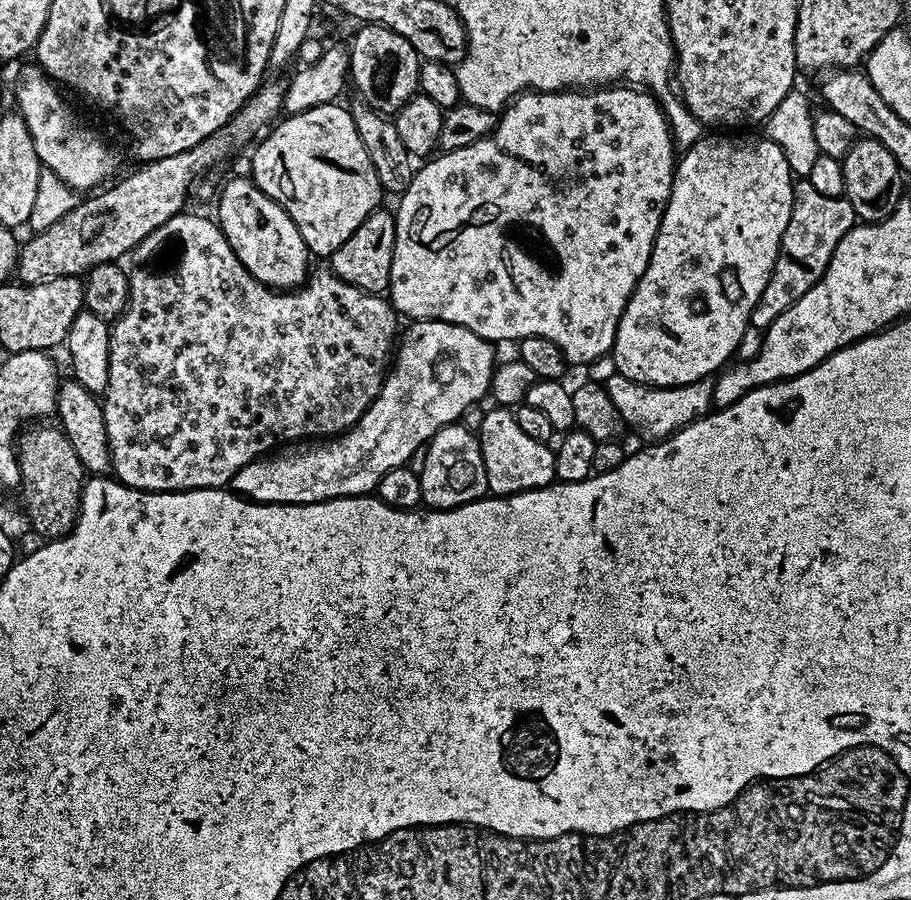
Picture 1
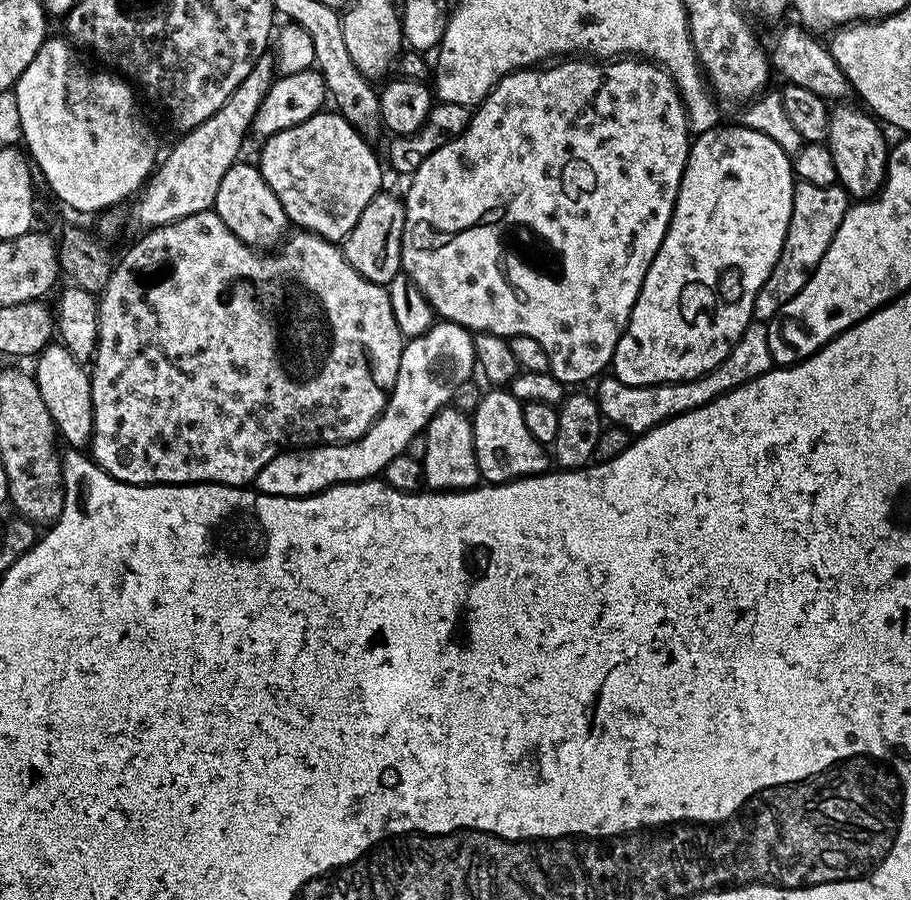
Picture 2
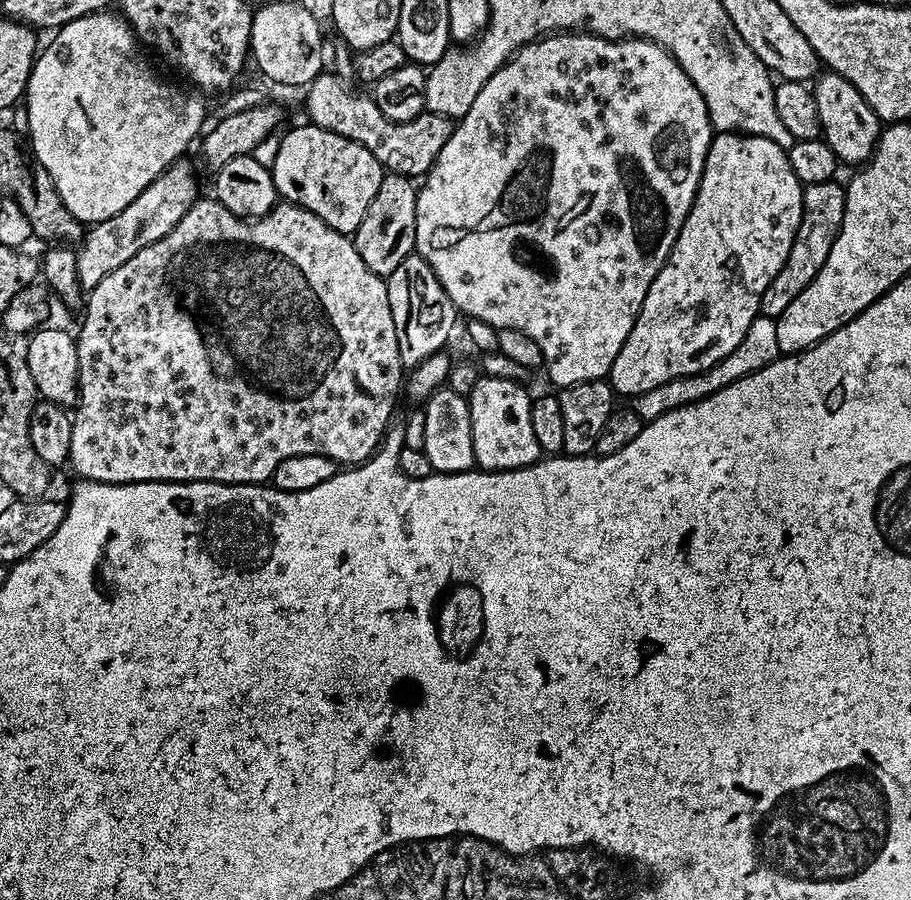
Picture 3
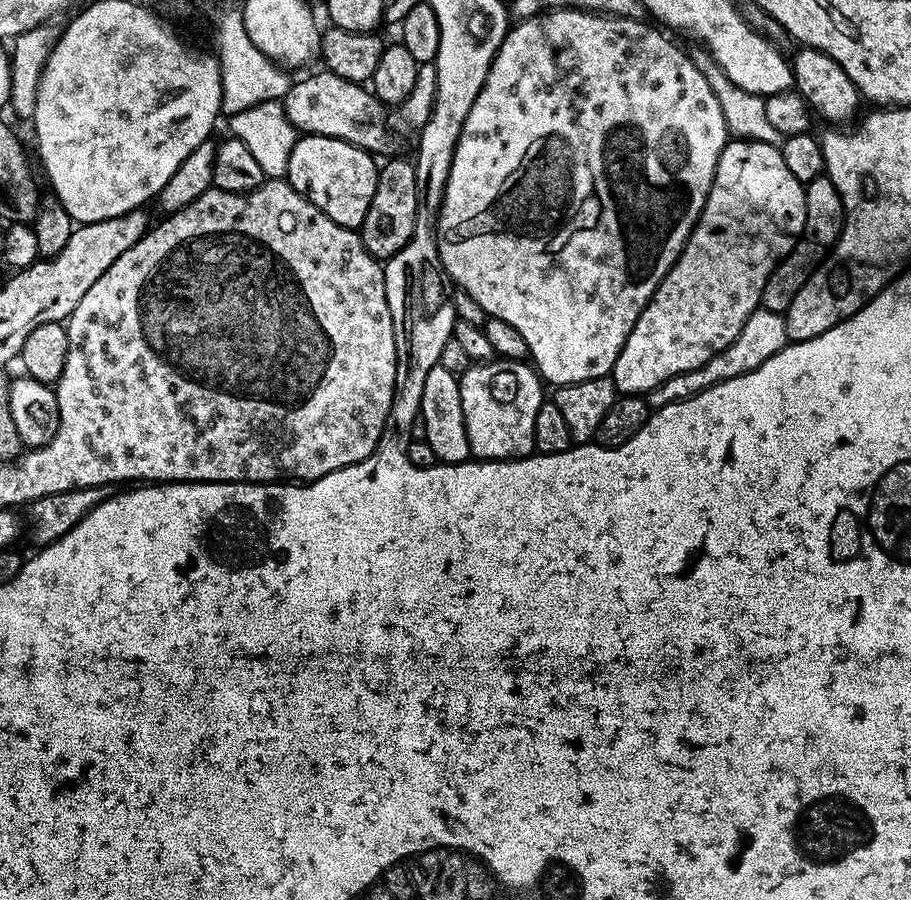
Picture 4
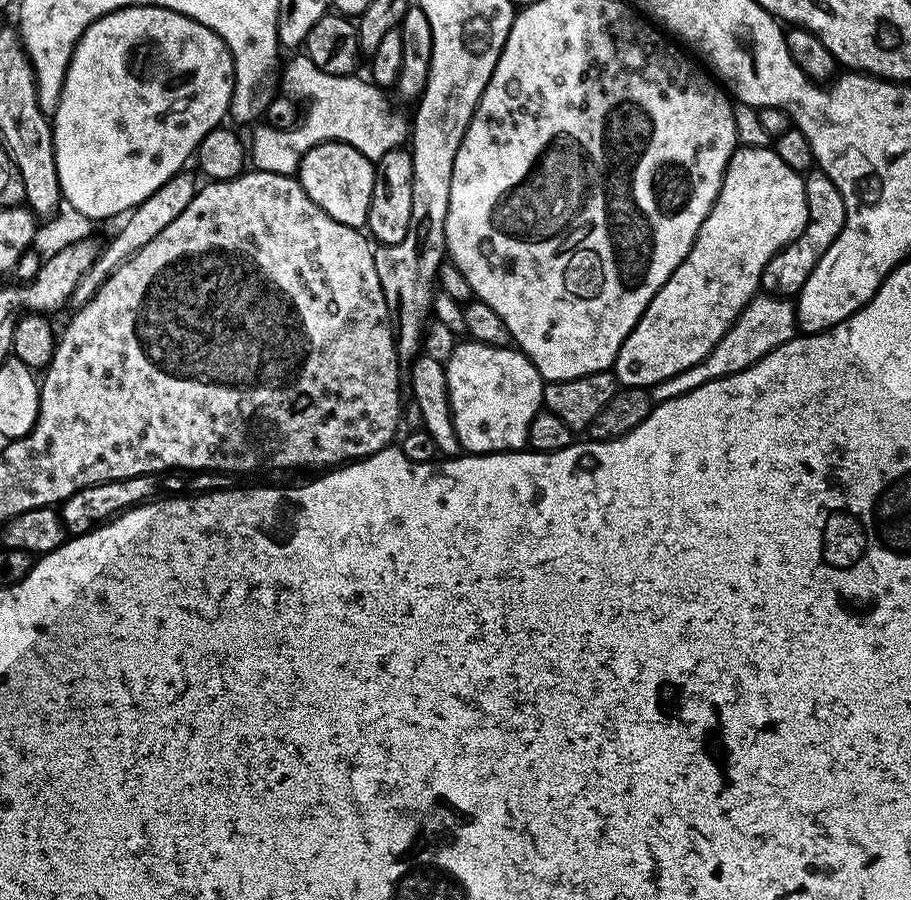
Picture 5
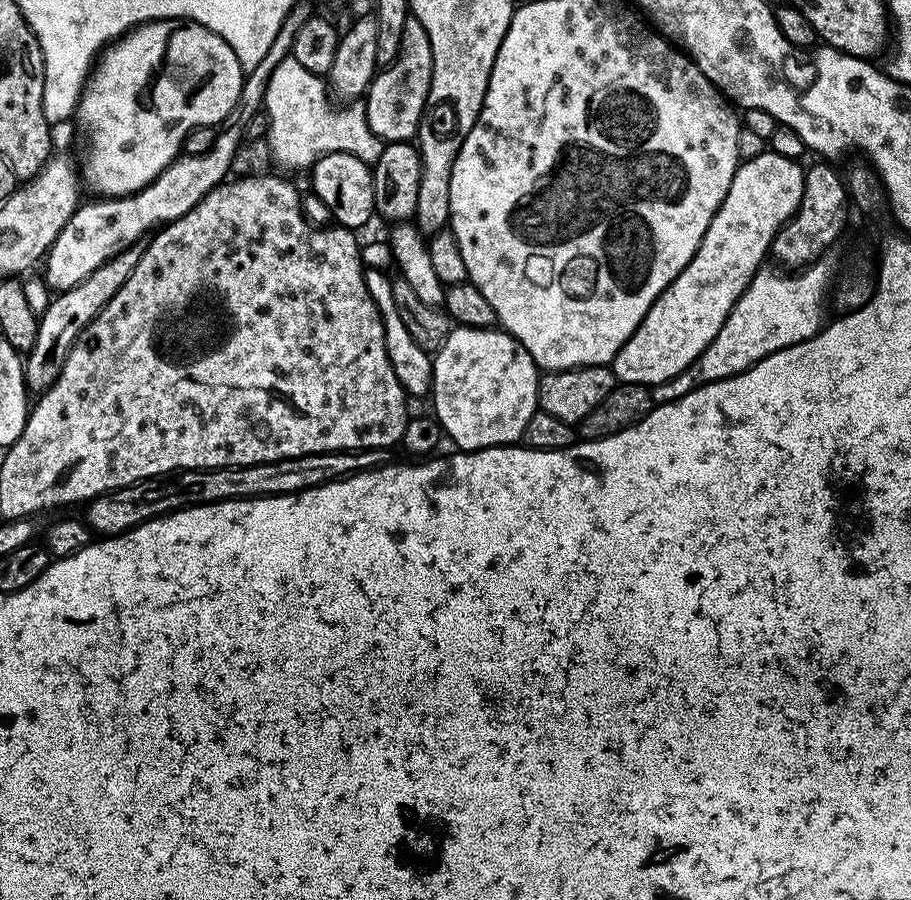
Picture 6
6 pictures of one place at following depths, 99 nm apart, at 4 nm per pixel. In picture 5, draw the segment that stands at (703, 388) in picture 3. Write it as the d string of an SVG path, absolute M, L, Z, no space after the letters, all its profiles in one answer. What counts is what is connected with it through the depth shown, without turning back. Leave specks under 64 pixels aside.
M767 294L753 296L752 301L744 307L742 314L714 346L709 356L682 370L682 374L674 374L674 378L666 378L652 385L650 391L653 401L673 400L706 382L746 370L752 364L757 364L767 352L772 352L780 344L790 342L796 327L796 309L791 299Z

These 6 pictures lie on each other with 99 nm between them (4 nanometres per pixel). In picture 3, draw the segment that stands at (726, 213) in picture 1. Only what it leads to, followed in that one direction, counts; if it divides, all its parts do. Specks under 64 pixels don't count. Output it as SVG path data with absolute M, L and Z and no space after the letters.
M716 132L713 135L706 154L702 178L698 182L696 197L690 206L690 214L686 214L686 222L682 222L682 230L666 258L662 270L658 270L654 282L650 282L650 290L646 290L646 298L642 302L634 326L630 330L622 350L618 350L618 358L614 358L614 366L610 373L613 393L620 395L621 392L624 396L635 398L641 396L646 390L654 390L654 386L662 386L662 382L698 374L702 370L714 366L722 358L726 358L726 354L730 354L730 350L734 350L734 346L738 346L738 342L742 342L742 338L746 338L746 330L750 330L750 322L754 322L754 318L760 315L760 299L766 286L770 286L770 282L774 282L778 270L782 270L782 266L786 262L786 254L790 254L790 246L794 242L794 234L798 230L802 218L803 197L804 185L800 183L794 170L790 170L788 153L785 149L774 146L774 142L761 136L745 136L738 132Z

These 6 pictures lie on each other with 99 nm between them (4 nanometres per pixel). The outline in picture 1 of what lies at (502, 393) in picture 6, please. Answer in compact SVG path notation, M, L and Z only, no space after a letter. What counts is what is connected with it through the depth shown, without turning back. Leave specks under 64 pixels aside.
M492 406L492 409L489 407L478 431L478 439L491 495L512 496L516 492L546 488L556 480L555 451L548 444L534 442L534 438L528 437L519 428L515 415L509 409L499 406Z

